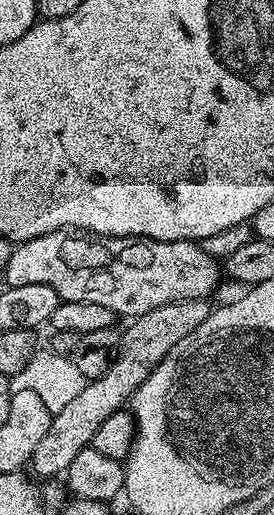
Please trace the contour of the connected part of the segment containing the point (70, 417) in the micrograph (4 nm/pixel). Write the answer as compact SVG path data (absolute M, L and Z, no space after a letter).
M209 298L185 299L184 301L172 301L168 305L160 305L160 309L152 309L152 313L144 313L133 320L134 323L127 331L121 332L118 349L114 352L114 359L110 362L110 368L98 379L91 379L64 405L64 409L53 412L48 433L40 440L40 445L36 445L36 453L32 453L29 466L34 467L33 474L43 480L50 481L55 477L65 476L68 465L80 453L80 449L91 446L96 437L96 429L104 425L112 413L123 410L131 402L136 389L172 353L172 349L196 325L204 325L208 321L212 310L212 303Z

